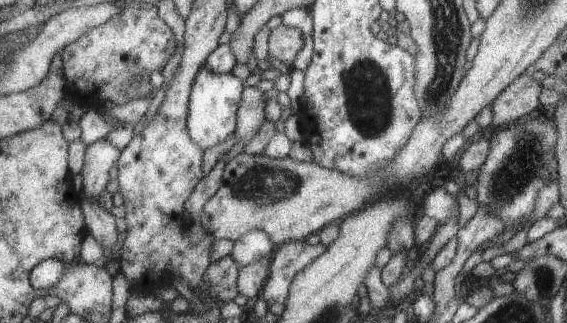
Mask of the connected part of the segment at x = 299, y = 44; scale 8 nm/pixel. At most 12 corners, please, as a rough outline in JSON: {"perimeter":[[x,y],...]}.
{"perimeter":[[297,28],[271,30],[270,56],[293,68],[304,39]]}

